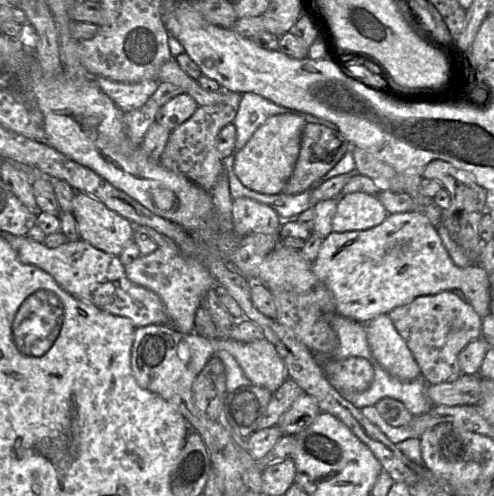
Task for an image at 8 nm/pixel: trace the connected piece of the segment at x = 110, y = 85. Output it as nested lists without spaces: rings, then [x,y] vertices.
[[[96,77],[99,88],[122,112],[142,107],[159,86],[158,80],[143,80],[137,83],[121,83],[104,77]]]

